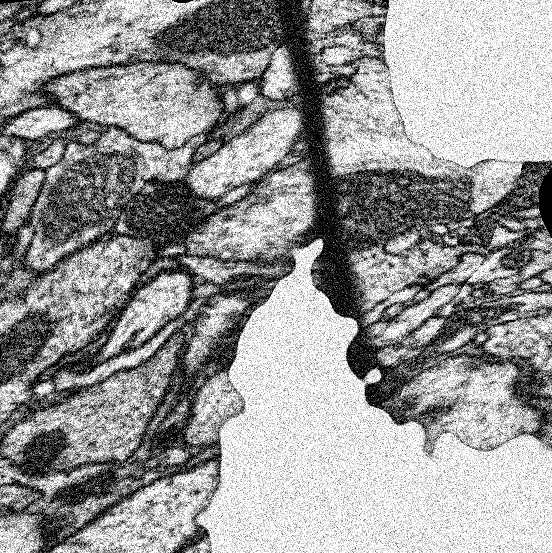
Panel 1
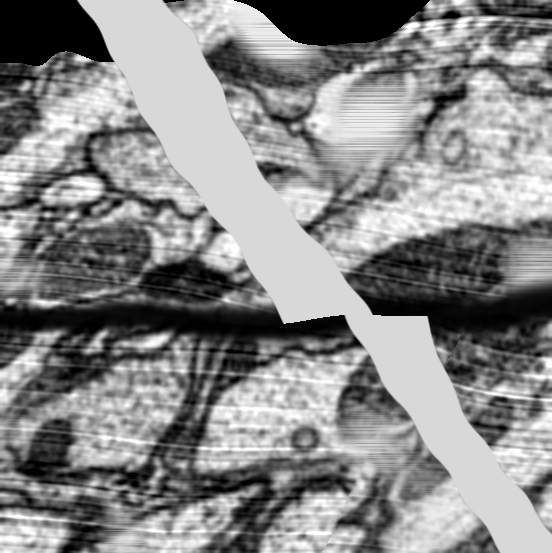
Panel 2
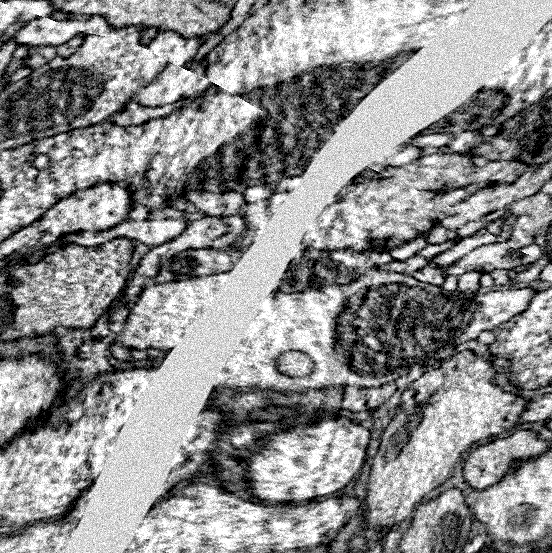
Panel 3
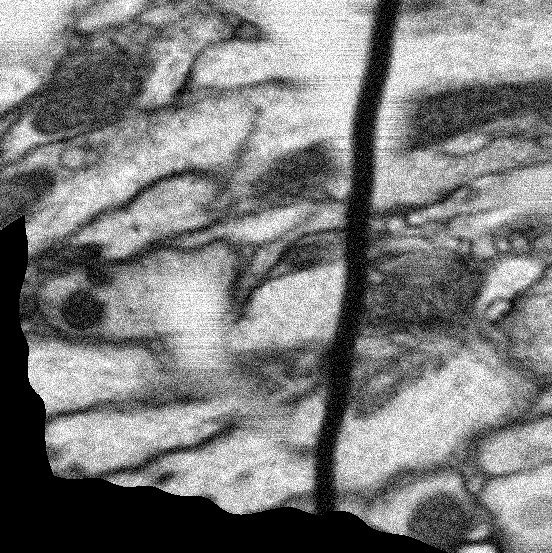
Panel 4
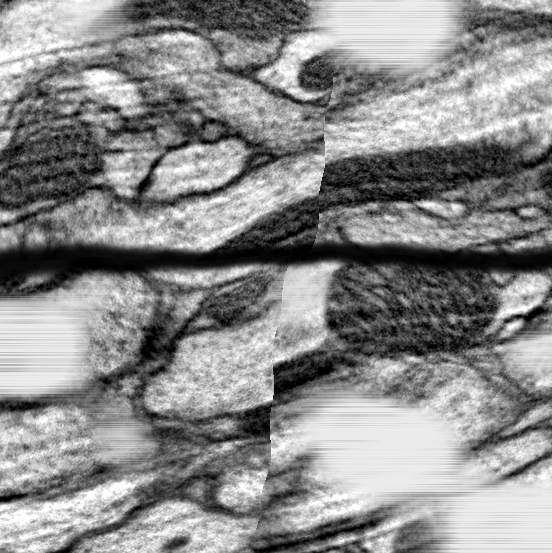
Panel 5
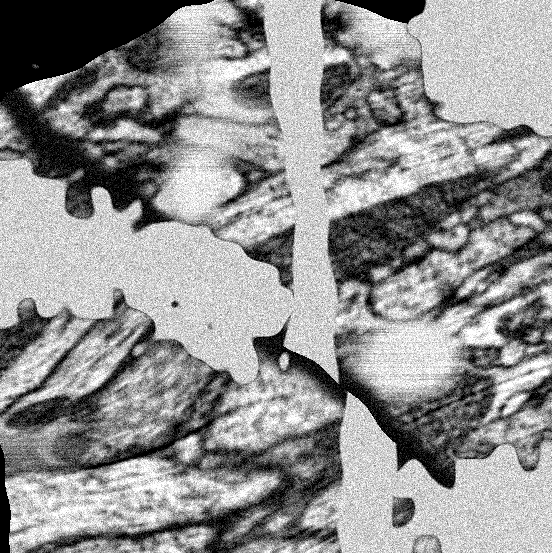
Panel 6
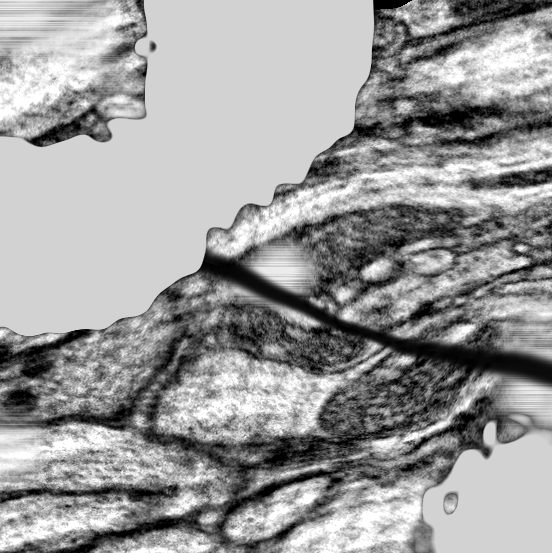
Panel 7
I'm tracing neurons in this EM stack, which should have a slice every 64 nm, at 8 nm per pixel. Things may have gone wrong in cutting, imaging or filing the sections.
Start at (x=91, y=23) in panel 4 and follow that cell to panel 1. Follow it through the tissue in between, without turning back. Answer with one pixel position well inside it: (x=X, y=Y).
(x=30, y=125)

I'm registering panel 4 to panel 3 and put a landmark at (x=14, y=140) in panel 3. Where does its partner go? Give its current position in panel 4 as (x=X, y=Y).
(x=62, y=133)

